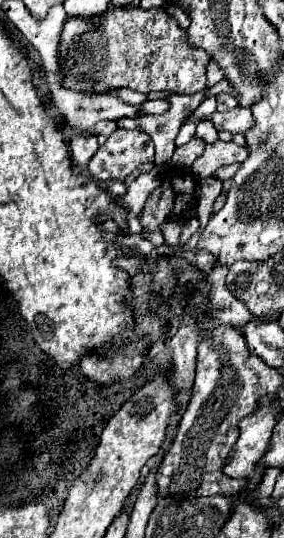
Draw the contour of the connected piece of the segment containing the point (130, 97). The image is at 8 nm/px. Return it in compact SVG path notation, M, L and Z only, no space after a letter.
M120 89L120 91L112 91L110 95L120 97L122 101L126 101L126 103L130 103L130 105L142 105L142 103L146 103L146 101L148 101L148 95L136 93L136 91L132 91L132 89Z

